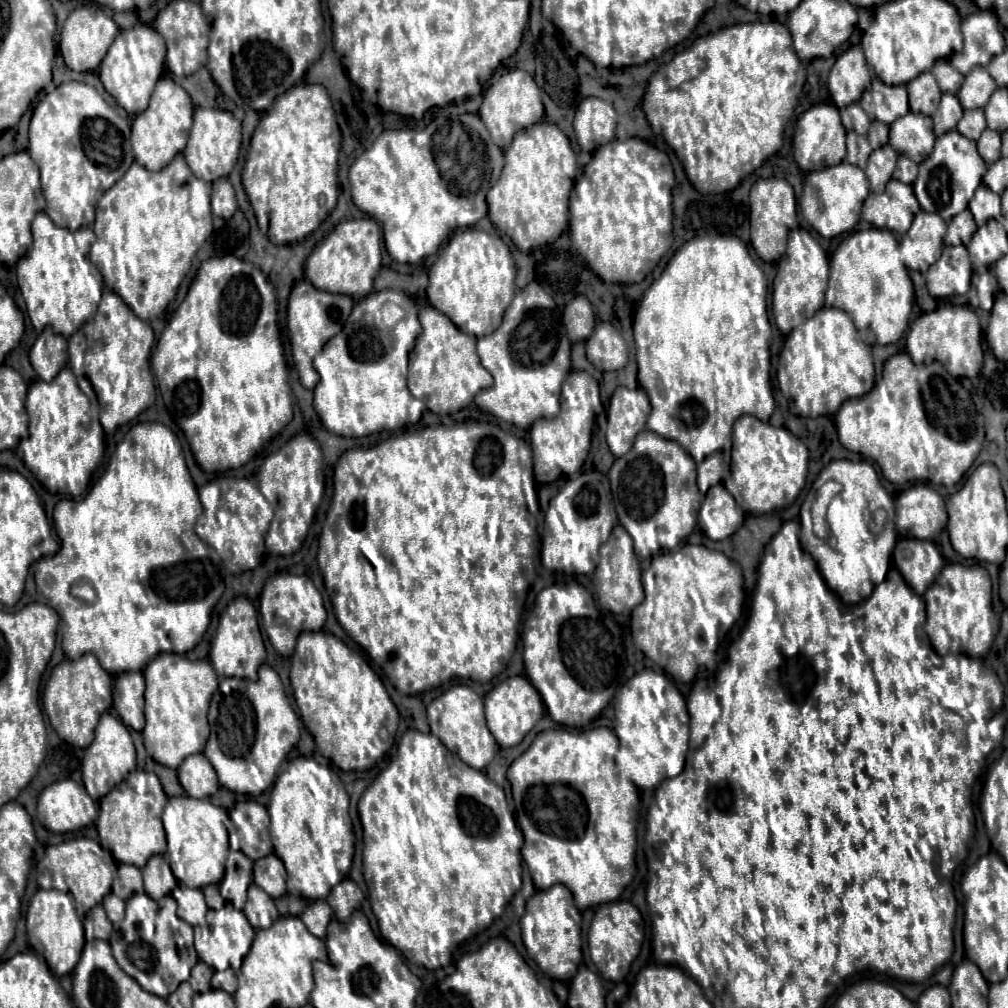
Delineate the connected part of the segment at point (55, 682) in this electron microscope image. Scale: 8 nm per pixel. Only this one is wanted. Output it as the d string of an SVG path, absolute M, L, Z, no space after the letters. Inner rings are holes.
M87 653L77 661L63 661L59 663L43 691L43 707L45 713L49 715L49 721L57 735L67 741L73 747L89 747L93 741L93 731L95 725L101 717L111 707L111 687L113 687L113 677L101 667L101 677L99 677L99 663L97 657ZM65 691L73 697L63 697Z

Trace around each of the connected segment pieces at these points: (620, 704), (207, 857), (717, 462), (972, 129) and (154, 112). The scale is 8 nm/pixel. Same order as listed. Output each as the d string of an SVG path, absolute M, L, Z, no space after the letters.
M645 669L631 677L615 695L615 727L609 729L617 733L619 743L615 769L639 789L655 789L663 779L683 771L689 741L689 713L685 699L665 675Z
M189 795L169 797L163 811L163 827L169 843L167 857L173 875L187 887L201 889L205 885L219 883L223 879L229 845L232 850L241 851L241 835L231 817L229 819L229 823L223 823L223 811L209 799L193 799Z
M719 451L697 465L697 485L701 493L722 482L724 473L730 468L730 463L731 453Z
M983 109L965 111L961 123L957 123L957 131L961 131L961 135L965 135L967 139L973 139L973 141L977 141L981 137L985 127L987 127L987 123L985 123Z
M161 77L155 85L149 107L133 119L131 145L135 161L149 171L163 169L177 153L185 149L191 125L193 125L193 103L189 93L181 85L177 85L171 77Z

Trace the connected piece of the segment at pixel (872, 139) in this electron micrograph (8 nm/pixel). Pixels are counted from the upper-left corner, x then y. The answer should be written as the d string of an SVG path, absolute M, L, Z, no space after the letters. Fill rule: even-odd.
M873 121L869 129L869 143L873 150L877 147L882 147L888 143L889 140L889 125Z

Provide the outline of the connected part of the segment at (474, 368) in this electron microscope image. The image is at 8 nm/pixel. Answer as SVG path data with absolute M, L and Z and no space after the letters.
M431 305L419 311L419 321L423 331L409 355L409 391L439 415L449 415L469 407L477 391L493 385L493 377L489 375L489 371L485 371L485 367L481 367L475 349L477 339L461 333L447 315Z

